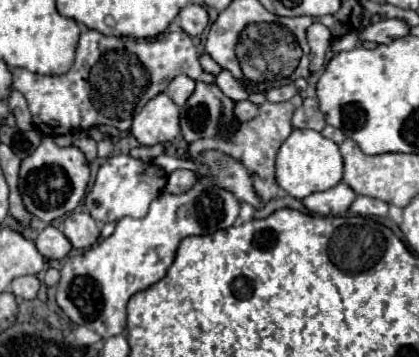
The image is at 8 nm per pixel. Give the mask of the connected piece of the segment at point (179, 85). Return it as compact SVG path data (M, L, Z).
M178 75L172 79L172 83L166 89L166 95L176 103L176 105L184 105L186 99L194 93L194 85L196 81L186 77L186 75Z

